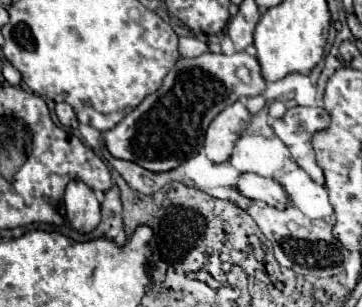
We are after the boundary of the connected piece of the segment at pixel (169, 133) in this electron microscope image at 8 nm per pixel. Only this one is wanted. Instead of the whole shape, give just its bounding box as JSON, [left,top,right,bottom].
[105,52,267,172]

